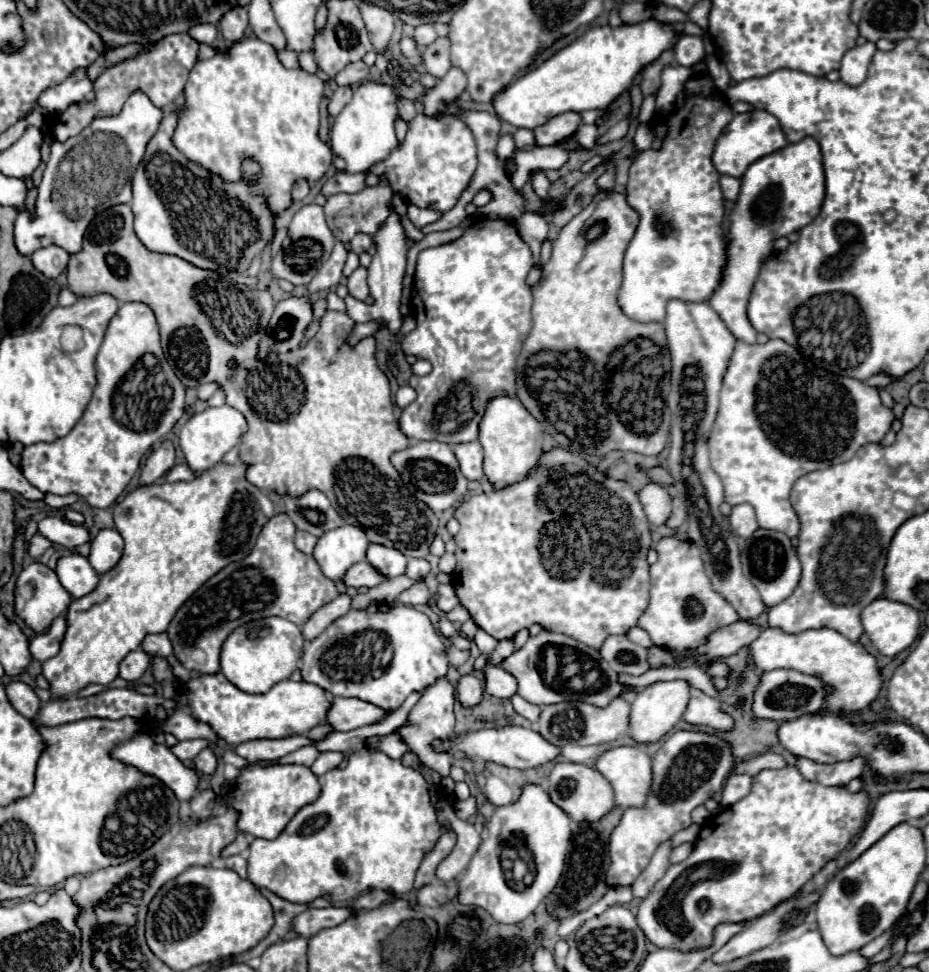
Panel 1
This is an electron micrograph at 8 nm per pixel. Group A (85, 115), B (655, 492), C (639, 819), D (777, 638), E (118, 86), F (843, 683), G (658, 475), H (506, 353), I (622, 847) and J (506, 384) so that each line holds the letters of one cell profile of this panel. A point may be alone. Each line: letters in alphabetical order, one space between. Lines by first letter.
A E
B
C I
D F
G
H J

